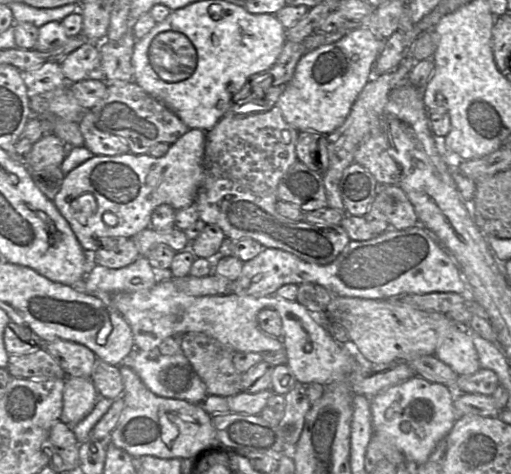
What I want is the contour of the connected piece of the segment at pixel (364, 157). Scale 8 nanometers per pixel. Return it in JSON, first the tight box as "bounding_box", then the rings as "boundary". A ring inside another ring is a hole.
{"bounding_box":[354,132,401,184],"boundary":[[[384,132],[372,135],[361,144],[355,152],[354,162],[366,168],[379,184],[399,184],[401,169],[388,152]]]}

